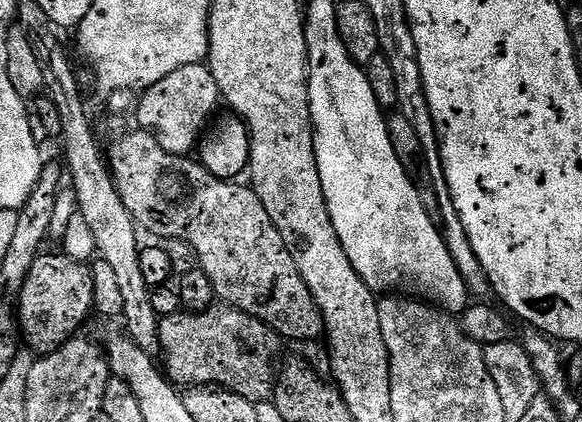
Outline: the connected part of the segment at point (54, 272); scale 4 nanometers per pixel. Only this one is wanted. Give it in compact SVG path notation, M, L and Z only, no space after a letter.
M65 253L39 254L24 281L16 306L17 326L21 338L35 352L35 356L51 355L79 334L86 318L94 311L94 286L90 267L85 262L73 260Z

